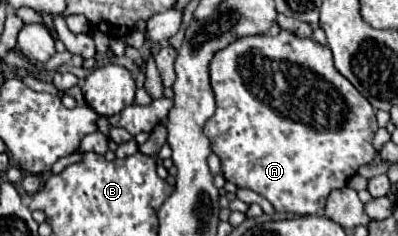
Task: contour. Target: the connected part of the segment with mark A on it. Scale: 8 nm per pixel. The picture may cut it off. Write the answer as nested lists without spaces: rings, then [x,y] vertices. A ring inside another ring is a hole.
[[[280,31],[276,37],[270,35],[252,35],[252,37],[242,37],[230,43],[228,47],[220,49],[212,63],[210,63],[210,79],[212,79],[212,89],[216,95],[216,113],[214,117],[206,123],[204,133],[210,139],[212,151],[220,157],[222,161],[222,175],[226,181],[232,181],[238,187],[246,187],[256,191],[258,195],[266,197],[272,207],[278,213],[296,213],[296,215],[322,215],[324,213],[324,203],[330,191],[340,189],[346,185],[346,181],[358,171],[360,165],[368,165],[376,159],[376,149],[372,147],[374,133],[378,129],[376,115],[372,105],[356,91],[356,87],[342,75],[338,75],[338,69],[334,67],[330,47],[318,45],[312,39],[300,39],[288,31]]]

